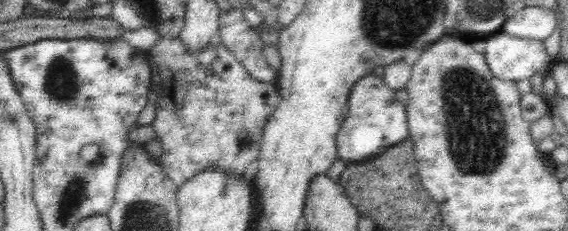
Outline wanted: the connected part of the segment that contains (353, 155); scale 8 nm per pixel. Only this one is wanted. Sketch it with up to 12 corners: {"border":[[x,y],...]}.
{"border":[[371,72],[353,84],[338,159],[370,160],[408,138],[396,91]]}

